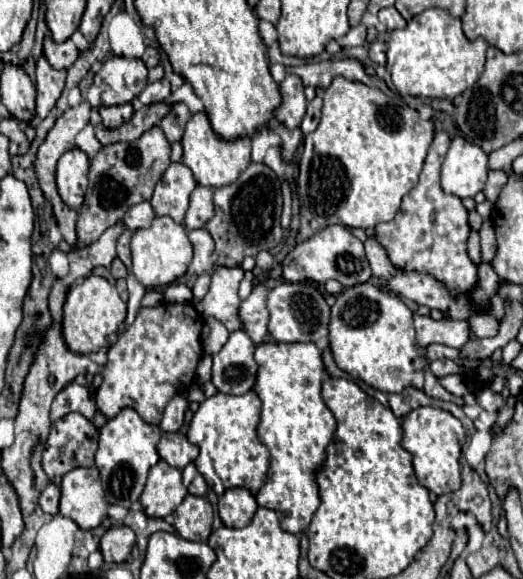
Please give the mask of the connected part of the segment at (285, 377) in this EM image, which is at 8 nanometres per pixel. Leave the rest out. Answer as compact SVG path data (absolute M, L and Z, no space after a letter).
M262 343L256 347L256 361L260 373L254 391L262 401L258 439L270 451L268 479L256 501L278 511L280 527L298 535L306 531L320 505L316 471L324 465L326 447L336 431L336 419L320 395L324 365L314 343Z

